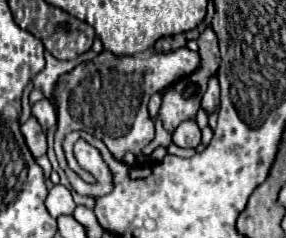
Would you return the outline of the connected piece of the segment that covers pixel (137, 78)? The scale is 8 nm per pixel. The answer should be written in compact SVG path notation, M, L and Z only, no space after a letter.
M178 48L168 54L136 54L136 56L116 56L104 50L94 60L78 64L72 72L66 72L58 78L54 86L56 116L58 116L54 150L58 156L60 168L68 176L70 186L80 196L92 196L94 188L88 188L88 184L84 184L66 164L64 150L62 150L64 136L74 130L86 130L92 136L100 138L118 162L124 160L126 152L132 152L134 156L138 156L142 148L154 138L154 122L148 114L150 96L166 90L170 84L174 84L182 76L192 74L198 68L198 64L200 64L198 52L192 52L188 48Z

